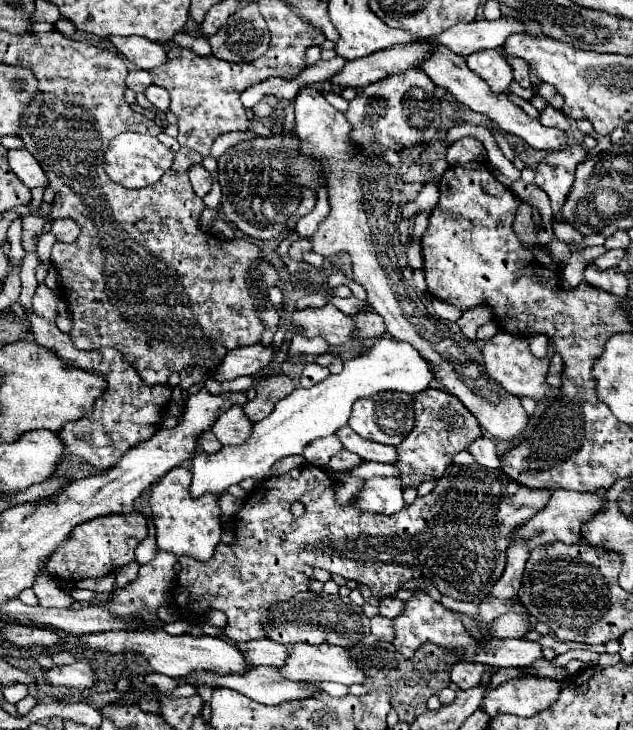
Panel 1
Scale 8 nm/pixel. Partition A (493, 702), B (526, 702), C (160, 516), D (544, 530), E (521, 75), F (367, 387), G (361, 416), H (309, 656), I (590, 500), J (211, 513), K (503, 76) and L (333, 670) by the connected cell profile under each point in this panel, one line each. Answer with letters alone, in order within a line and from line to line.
A B
C J
D I
E
F
G
H L
K

